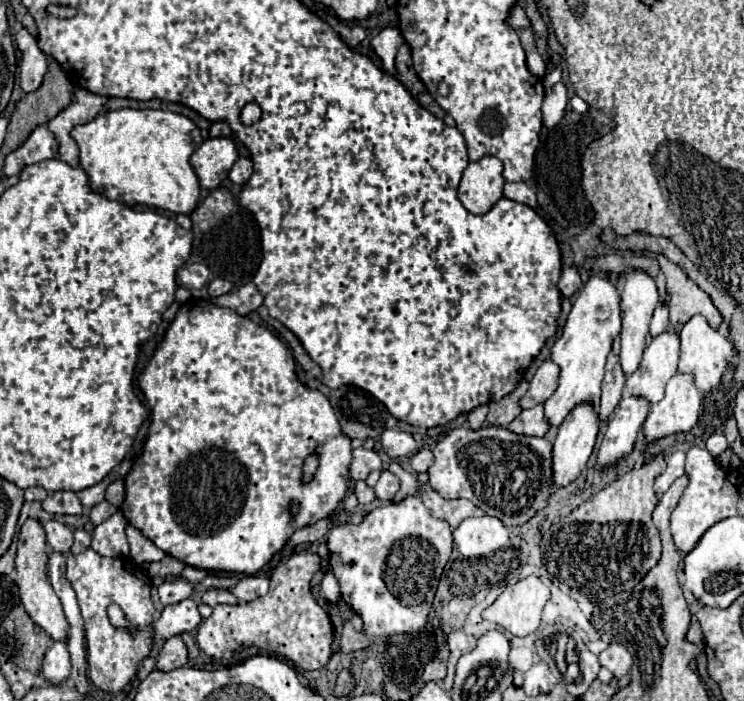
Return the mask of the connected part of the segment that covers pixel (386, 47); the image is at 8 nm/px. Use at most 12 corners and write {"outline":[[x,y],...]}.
{"outline":[[384,28],[372,46],[384,70],[398,76],[394,56],[404,42],[398,28]]}

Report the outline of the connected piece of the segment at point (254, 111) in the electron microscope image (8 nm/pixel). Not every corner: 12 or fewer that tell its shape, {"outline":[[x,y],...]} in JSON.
{"outline":[[248,103],[240,113],[245,125],[261,118],[262,111],[256,103]]}

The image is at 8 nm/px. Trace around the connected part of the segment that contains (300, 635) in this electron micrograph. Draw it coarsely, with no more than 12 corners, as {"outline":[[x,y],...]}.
{"outline":[[318,554],[274,568],[266,596],[214,606],[196,642],[326,668],[334,628],[310,580]]}

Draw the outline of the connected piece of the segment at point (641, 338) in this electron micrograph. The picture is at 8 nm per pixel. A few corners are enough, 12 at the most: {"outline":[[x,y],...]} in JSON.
{"outline":[[628,270],[622,288],[620,364],[640,366],[658,306],[656,280]]}

